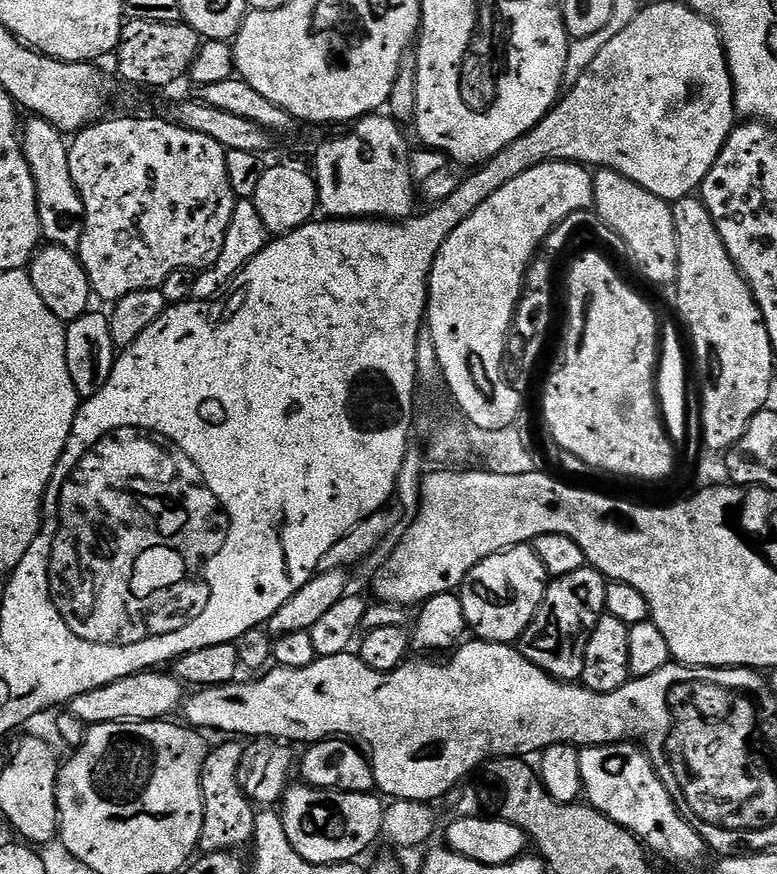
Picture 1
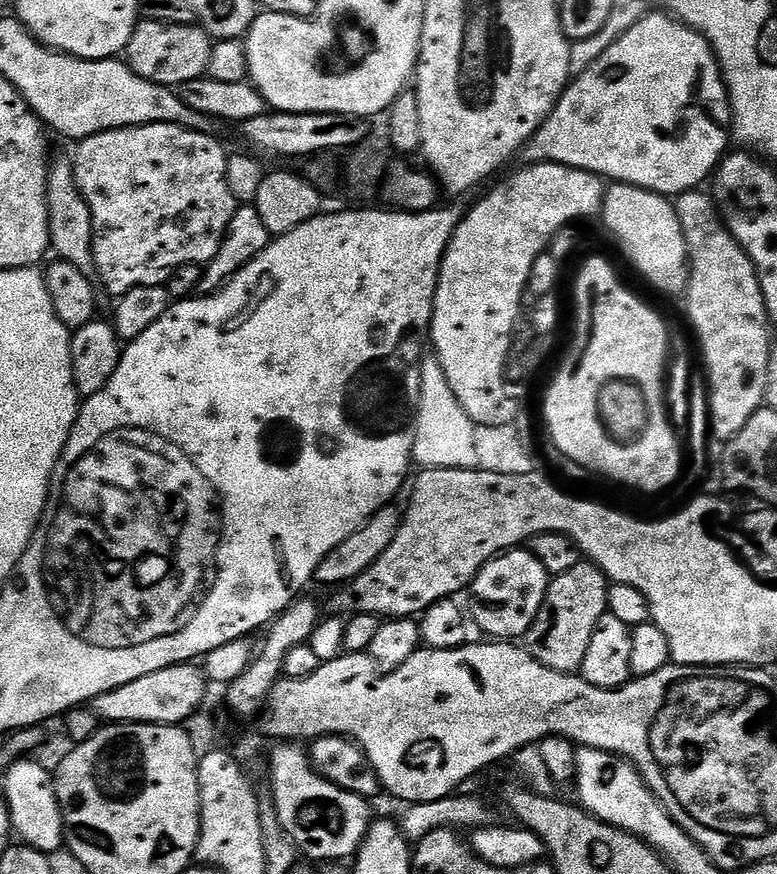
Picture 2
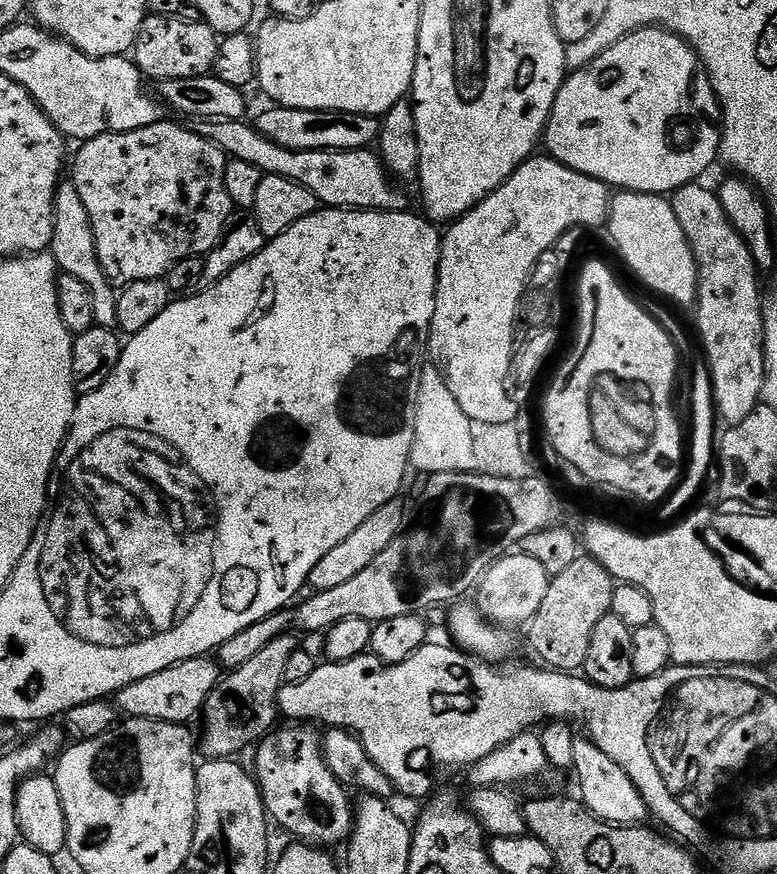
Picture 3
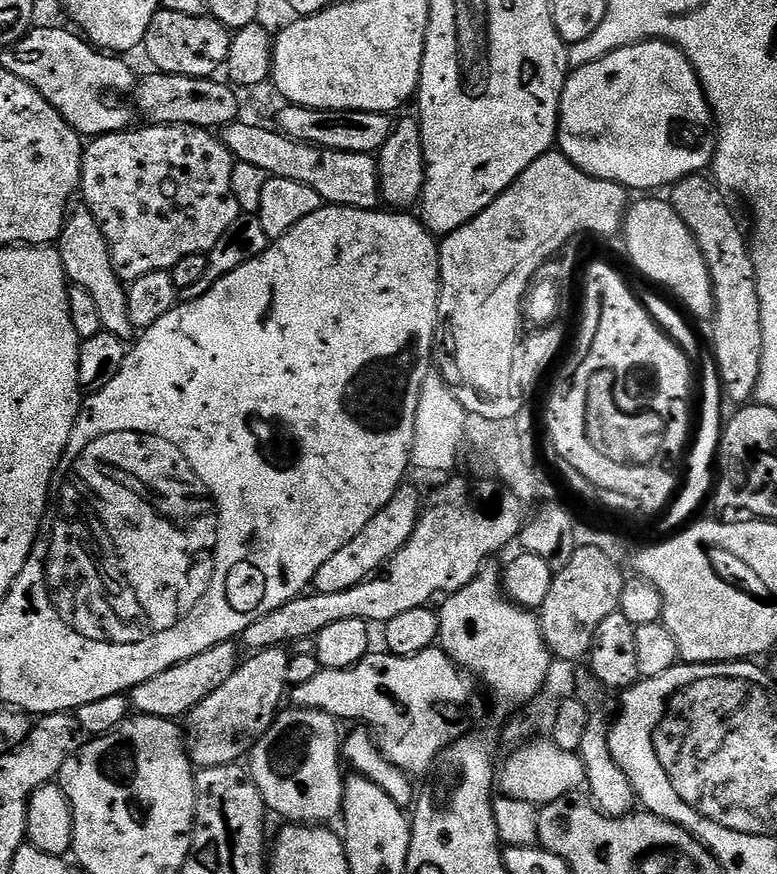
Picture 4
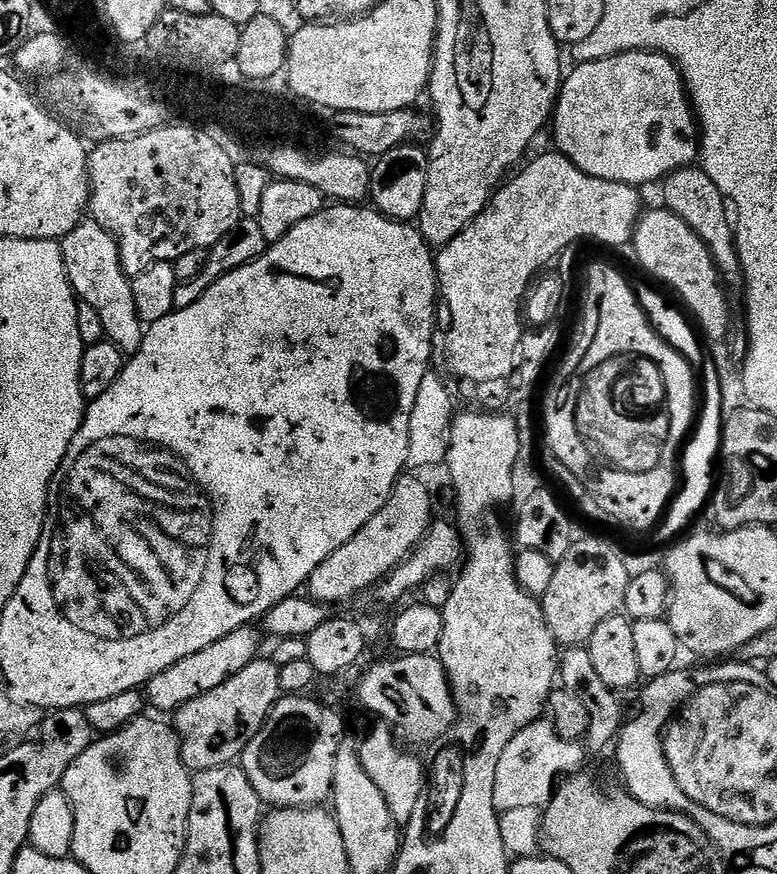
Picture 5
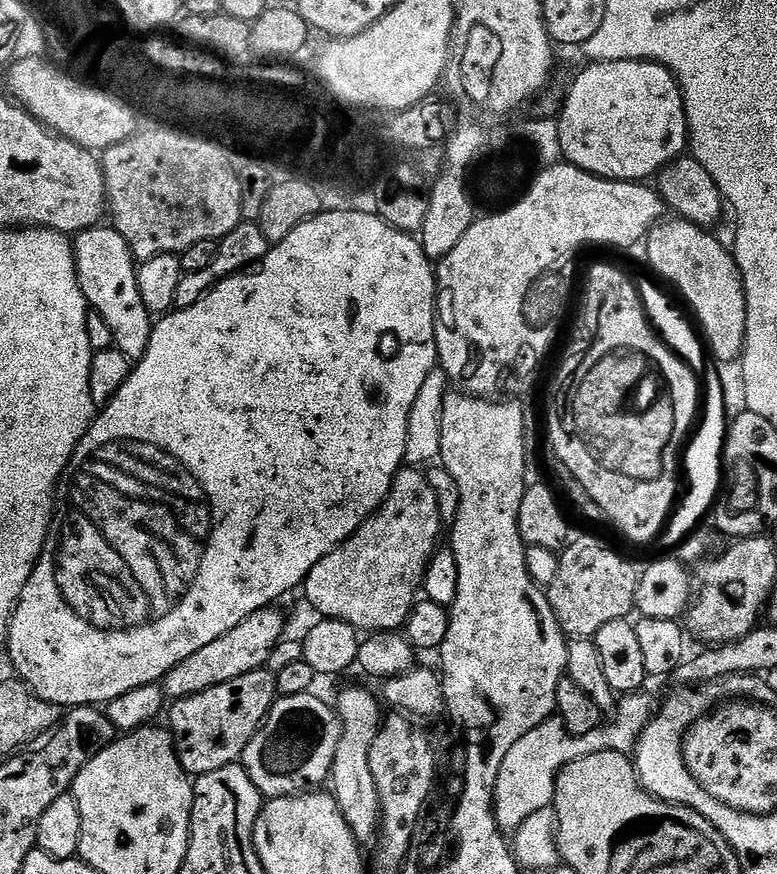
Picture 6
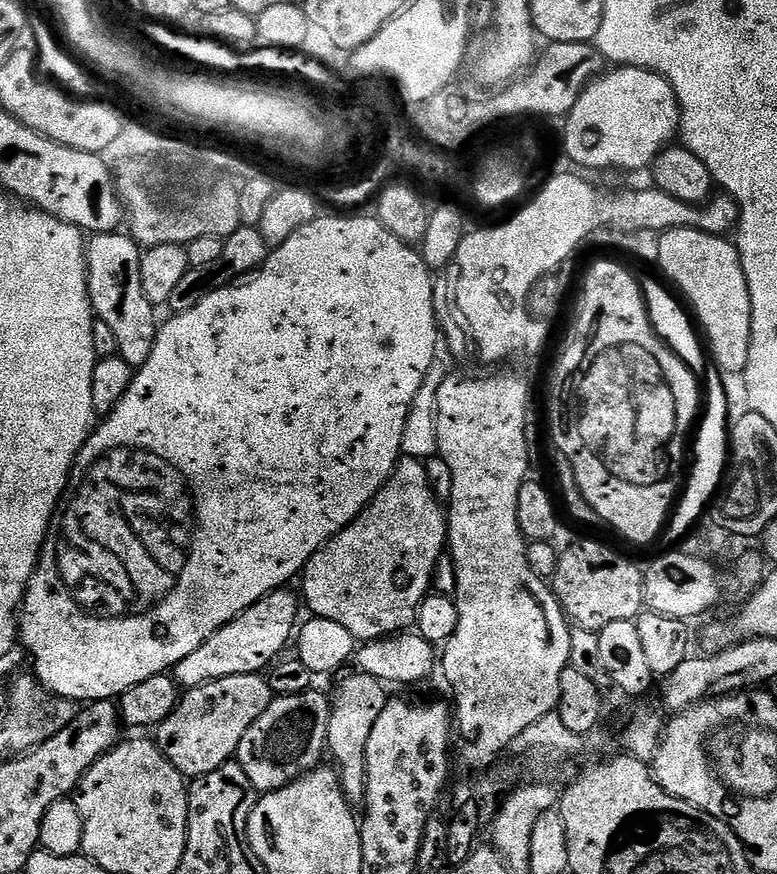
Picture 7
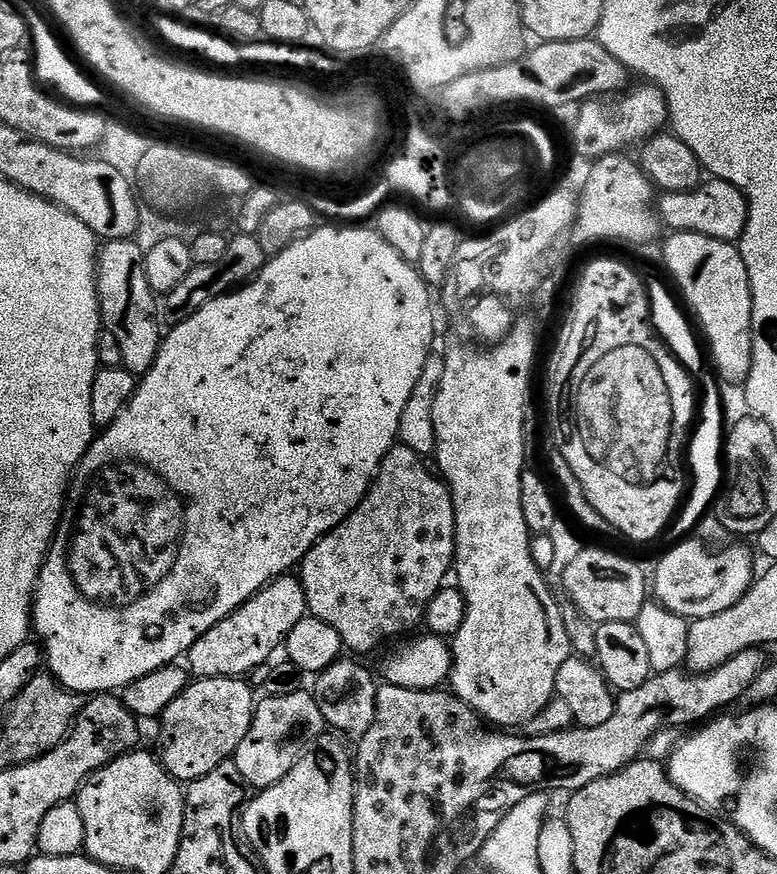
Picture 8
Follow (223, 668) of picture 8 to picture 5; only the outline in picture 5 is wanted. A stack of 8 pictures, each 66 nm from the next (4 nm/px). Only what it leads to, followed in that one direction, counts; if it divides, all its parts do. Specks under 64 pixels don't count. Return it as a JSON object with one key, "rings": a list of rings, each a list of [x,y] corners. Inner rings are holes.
{"rings":[[[249,626],[234,630],[226,634],[226,638],[218,638],[218,642],[206,646],[206,650],[189,654],[188,657],[182,658],[182,662],[174,662],[174,666],[162,670],[162,674],[155,676],[146,685],[147,703],[151,707],[153,704],[160,712],[172,714],[186,702],[214,690],[214,686],[222,686],[222,682],[234,678],[234,674],[246,670],[246,666],[250,666],[250,662],[254,662],[261,655],[261,633],[256,633],[254,629],[255,627]]]}

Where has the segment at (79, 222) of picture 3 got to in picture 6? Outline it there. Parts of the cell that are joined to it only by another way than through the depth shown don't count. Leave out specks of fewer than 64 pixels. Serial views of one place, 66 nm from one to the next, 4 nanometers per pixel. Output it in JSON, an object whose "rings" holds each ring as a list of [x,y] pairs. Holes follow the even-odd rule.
{"rings":[[[111,226],[88,228],[75,233],[72,254],[76,259],[76,277],[89,309],[97,312],[102,322],[110,326],[113,345],[129,362],[141,360],[146,354],[146,346],[150,346],[154,316],[146,310],[142,294],[138,294],[138,264],[126,238]]]}

